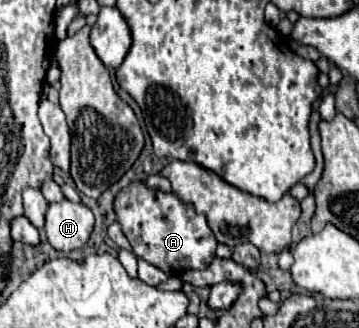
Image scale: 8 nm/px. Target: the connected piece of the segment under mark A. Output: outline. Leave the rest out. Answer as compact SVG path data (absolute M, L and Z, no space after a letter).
M135 179L115 195L113 211L123 235L133 247L133 255L145 259L171 277L179 277L189 269L205 269L215 257L217 239L213 237L205 215L199 215L193 205L181 201L173 191L163 193L161 189L151 189L143 181Z

